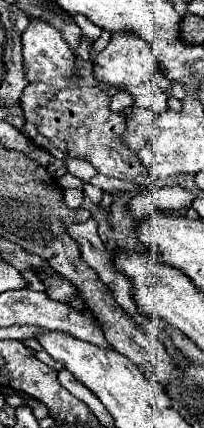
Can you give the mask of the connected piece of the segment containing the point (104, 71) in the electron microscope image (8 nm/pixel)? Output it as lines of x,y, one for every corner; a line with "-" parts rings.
118,33
110,39
108,47
98,55
96,65
94,65
94,75
98,77
100,83
118,87
132,95
134,103
130,107
122,109
122,115
128,115
132,107
144,107
144,109
150,109
154,115
160,115
168,109
168,103
166,103
168,95
152,81
154,69
156,69
156,61
150,51
150,45
146,45
146,41
142,41
140,37
134,37
128,33

